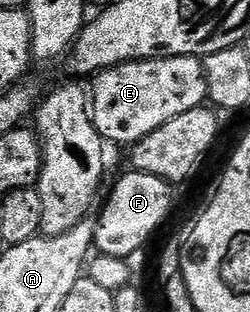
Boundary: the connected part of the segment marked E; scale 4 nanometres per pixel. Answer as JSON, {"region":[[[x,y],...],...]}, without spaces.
{"region":[[[163,56],[160,60],[132,60],[96,73],[94,80],[97,81],[91,84],[93,124],[110,145],[132,146],[139,143],[143,138],[147,138],[147,134],[151,134],[151,130],[159,130],[163,122],[179,118],[179,114],[187,114],[187,110],[202,107],[209,95],[205,65],[196,56]]]}

